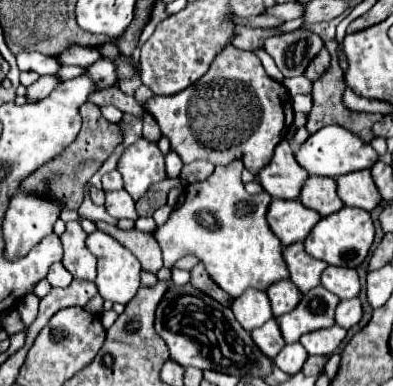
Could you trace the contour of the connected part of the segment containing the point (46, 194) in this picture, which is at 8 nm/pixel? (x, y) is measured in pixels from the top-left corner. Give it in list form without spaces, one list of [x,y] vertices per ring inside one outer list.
[[[83,103],[79,107],[79,113],[83,117],[83,127],[77,135],[77,139],[61,155],[57,155],[51,161],[47,161],[45,165],[37,167],[19,185],[21,193],[29,193],[29,195],[37,195],[41,199],[49,199],[49,201],[61,205],[63,211],[65,209],[77,209],[83,203],[83,189],[85,189],[87,181],[97,173],[101,163],[113,153],[115,145],[121,141],[119,127],[115,123],[105,121],[101,117],[97,105]]]

